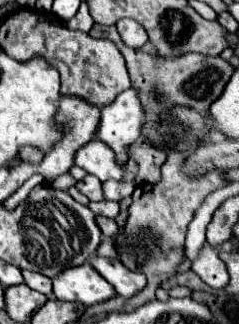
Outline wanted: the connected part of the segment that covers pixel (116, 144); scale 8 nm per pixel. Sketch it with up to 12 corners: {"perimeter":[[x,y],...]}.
{"perimeter":[[127,89],[103,107],[95,137],[125,165],[143,105]]}

